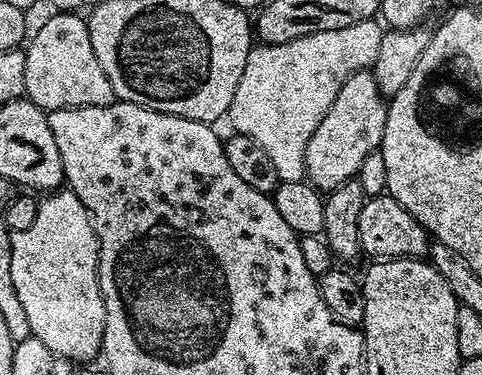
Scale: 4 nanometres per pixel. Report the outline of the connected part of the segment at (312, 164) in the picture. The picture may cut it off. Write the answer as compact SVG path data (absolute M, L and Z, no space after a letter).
M371 70L355 71L338 89L334 105L330 105L328 115L322 117L310 145L306 145L304 170L307 182L317 191L327 193L340 187L346 181L357 178L362 169L362 161L371 151L377 150L386 129L388 103L378 89L378 81Z

